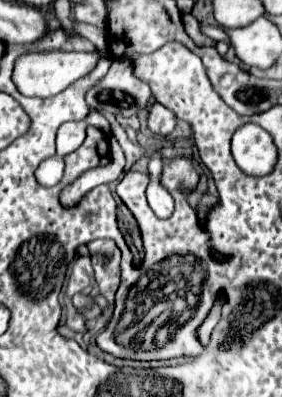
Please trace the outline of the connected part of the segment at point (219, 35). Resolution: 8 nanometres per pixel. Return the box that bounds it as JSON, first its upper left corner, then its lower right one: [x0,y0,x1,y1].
[201,23,231,47]

